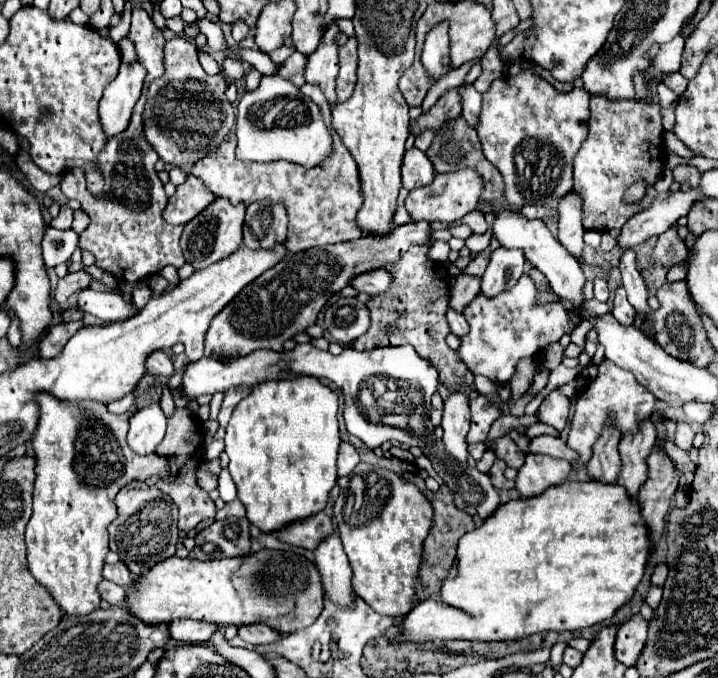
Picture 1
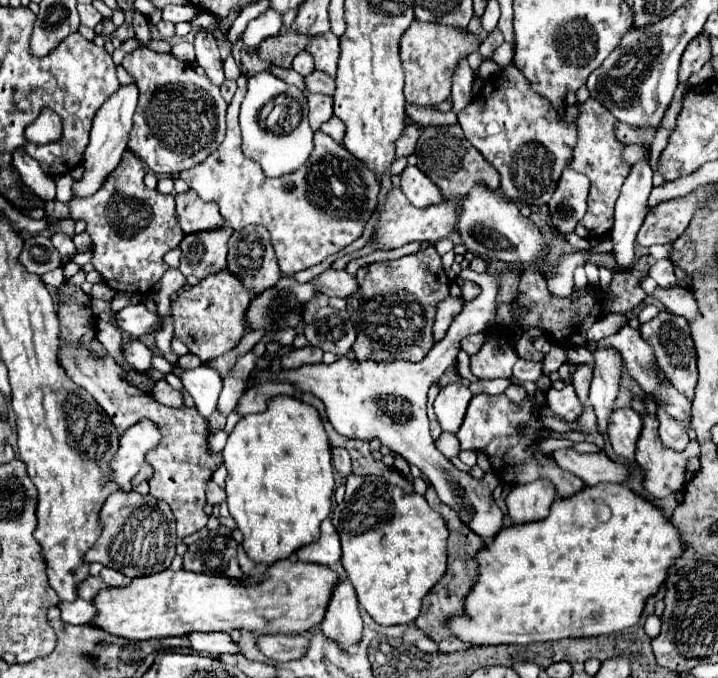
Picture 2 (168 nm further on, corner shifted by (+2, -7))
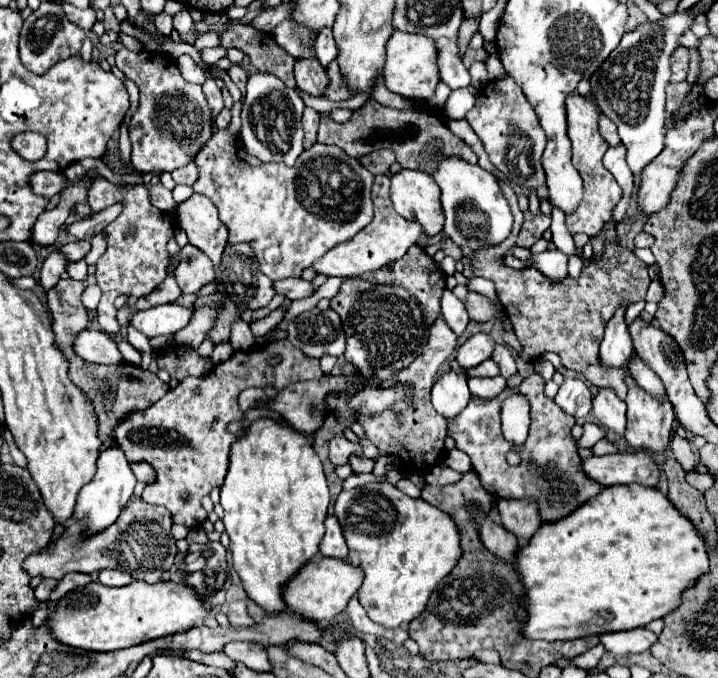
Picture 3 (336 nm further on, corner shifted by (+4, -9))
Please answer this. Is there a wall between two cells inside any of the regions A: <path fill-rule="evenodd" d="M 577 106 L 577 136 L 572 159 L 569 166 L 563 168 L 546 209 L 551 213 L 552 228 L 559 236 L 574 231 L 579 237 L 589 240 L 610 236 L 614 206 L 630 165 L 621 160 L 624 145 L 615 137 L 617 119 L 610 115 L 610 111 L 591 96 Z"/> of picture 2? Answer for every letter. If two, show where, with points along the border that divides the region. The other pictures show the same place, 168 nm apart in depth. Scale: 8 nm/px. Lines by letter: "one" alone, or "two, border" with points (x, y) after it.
A: two, border (568, 166), (582, 172), (589, 180), (585, 211), (574, 227), (574, 231)

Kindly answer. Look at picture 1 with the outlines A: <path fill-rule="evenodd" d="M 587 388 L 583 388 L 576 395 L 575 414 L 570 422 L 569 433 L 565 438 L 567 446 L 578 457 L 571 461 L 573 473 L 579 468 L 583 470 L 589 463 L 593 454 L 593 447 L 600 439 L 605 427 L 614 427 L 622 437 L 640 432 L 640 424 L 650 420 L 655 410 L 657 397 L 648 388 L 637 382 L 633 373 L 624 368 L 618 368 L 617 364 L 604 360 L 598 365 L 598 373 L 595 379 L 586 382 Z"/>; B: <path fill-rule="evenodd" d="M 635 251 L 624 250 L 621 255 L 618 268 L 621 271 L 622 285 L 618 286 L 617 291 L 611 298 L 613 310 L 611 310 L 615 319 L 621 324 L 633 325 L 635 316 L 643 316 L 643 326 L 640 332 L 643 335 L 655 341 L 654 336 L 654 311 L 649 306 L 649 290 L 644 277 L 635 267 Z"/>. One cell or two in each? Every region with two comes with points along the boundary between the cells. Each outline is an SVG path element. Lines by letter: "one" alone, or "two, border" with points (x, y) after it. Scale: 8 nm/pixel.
A: one
B: two, border (622, 284), (628, 301), (636, 314)

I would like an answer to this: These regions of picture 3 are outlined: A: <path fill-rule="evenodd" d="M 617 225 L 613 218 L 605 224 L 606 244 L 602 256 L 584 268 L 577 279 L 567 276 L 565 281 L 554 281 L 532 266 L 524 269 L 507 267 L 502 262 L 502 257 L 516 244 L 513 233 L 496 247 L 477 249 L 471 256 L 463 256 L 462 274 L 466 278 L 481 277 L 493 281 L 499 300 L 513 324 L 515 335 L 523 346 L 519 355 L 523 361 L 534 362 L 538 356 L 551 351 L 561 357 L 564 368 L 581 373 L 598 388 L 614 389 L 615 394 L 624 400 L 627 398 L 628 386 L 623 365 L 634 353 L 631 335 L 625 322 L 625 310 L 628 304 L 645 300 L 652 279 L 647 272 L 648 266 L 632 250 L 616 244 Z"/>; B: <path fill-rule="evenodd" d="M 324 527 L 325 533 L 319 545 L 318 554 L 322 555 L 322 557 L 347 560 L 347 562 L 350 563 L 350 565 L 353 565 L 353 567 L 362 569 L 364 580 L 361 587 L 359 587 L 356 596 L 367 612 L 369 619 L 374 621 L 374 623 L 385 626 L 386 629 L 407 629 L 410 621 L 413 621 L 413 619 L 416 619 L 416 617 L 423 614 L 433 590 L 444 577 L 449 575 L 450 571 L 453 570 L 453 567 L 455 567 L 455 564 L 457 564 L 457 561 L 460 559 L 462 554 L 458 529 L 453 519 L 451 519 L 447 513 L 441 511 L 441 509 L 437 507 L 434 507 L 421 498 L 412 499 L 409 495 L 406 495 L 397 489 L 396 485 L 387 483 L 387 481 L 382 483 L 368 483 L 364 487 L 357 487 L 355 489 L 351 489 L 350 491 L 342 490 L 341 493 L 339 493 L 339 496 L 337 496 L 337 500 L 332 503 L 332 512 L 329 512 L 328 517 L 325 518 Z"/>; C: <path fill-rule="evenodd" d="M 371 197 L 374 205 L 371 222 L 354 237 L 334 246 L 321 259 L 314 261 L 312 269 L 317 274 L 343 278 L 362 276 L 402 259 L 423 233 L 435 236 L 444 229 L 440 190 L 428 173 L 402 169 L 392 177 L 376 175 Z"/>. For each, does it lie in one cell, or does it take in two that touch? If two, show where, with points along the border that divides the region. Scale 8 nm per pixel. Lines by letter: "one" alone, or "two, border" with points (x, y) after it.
A: two, border (626, 305), (624, 303), (607, 321), (598, 348), (598, 364), (601, 367), (622, 368)
B: two, border (332, 512), (337, 519), (342, 537), (348, 549), (346, 559)
C: two, border (390, 177), (389, 195), (392, 207), (406, 219), (416, 221), (424, 232)

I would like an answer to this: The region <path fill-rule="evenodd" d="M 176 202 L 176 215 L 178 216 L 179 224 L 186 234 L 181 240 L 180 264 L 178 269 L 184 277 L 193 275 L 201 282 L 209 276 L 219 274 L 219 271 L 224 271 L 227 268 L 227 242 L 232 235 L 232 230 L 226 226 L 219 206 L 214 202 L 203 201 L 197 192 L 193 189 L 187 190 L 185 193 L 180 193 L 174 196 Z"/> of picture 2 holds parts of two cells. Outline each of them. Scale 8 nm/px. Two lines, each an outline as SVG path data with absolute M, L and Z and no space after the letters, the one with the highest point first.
M193 189L174 196L176 215L185 234L199 234L226 227L219 206L214 202L203 201Z
M229 226L224 230L186 234L181 240L178 269L184 277L193 275L201 282L227 268L227 242L232 235Z

